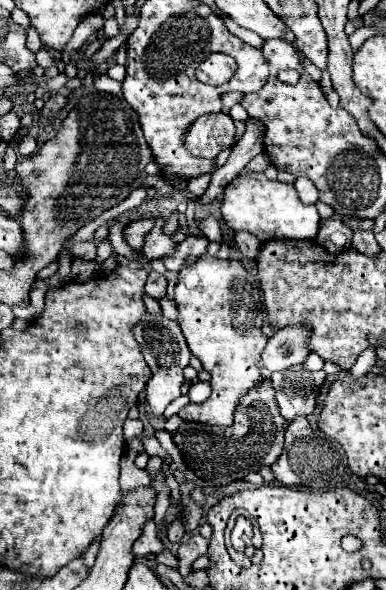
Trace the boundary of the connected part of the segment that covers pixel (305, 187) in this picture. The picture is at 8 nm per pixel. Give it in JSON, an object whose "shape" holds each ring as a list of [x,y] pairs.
{"shape":[[[299,176],[295,180],[295,188],[297,188],[299,198],[303,200],[303,204],[315,204],[317,202],[317,188],[315,188],[315,184],[311,180]]]}

